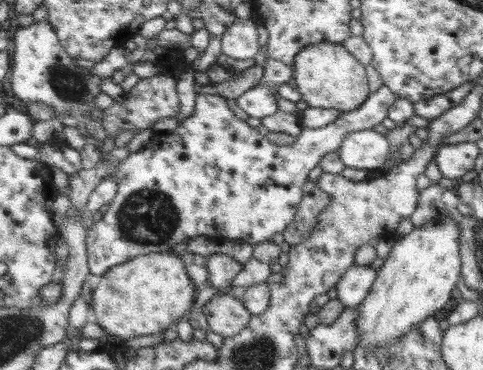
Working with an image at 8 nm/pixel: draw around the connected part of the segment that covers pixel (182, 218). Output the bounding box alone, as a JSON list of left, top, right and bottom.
[88,86,396,275]

